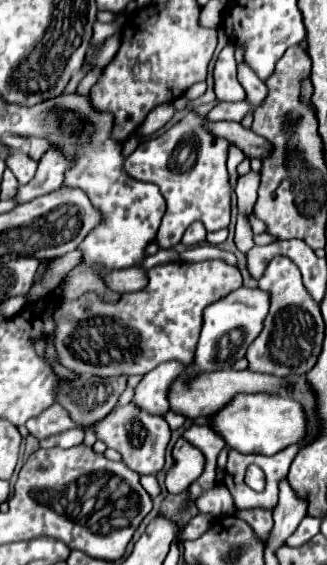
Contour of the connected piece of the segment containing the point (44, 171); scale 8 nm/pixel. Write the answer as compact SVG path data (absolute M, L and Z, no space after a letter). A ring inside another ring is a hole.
M50 148L42 160L38 162L38 172L34 176L32 182L28 182L26 186L20 186L18 194L16 194L16 200L18 204L24 204L24 202L30 202L32 198L36 196L42 196L42 194L48 194L48 192L54 192L62 186L62 180L64 180L64 170L70 166L70 160L64 158L64 154L56 148Z

